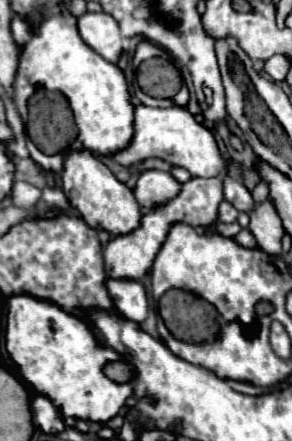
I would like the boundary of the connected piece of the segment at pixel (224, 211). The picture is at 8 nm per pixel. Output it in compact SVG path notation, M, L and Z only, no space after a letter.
M222 201L218 207L218 221L220 223L234 223L236 217L238 217L238 211L228 201Z

